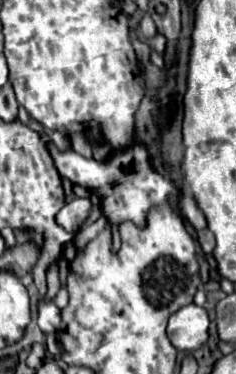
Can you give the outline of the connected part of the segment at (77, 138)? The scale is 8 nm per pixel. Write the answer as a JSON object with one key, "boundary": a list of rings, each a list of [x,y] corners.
{"boundary":[[[75,133],[71,135],[71,147],[84,157],[92,157],[91,145],[83,133]]]}

